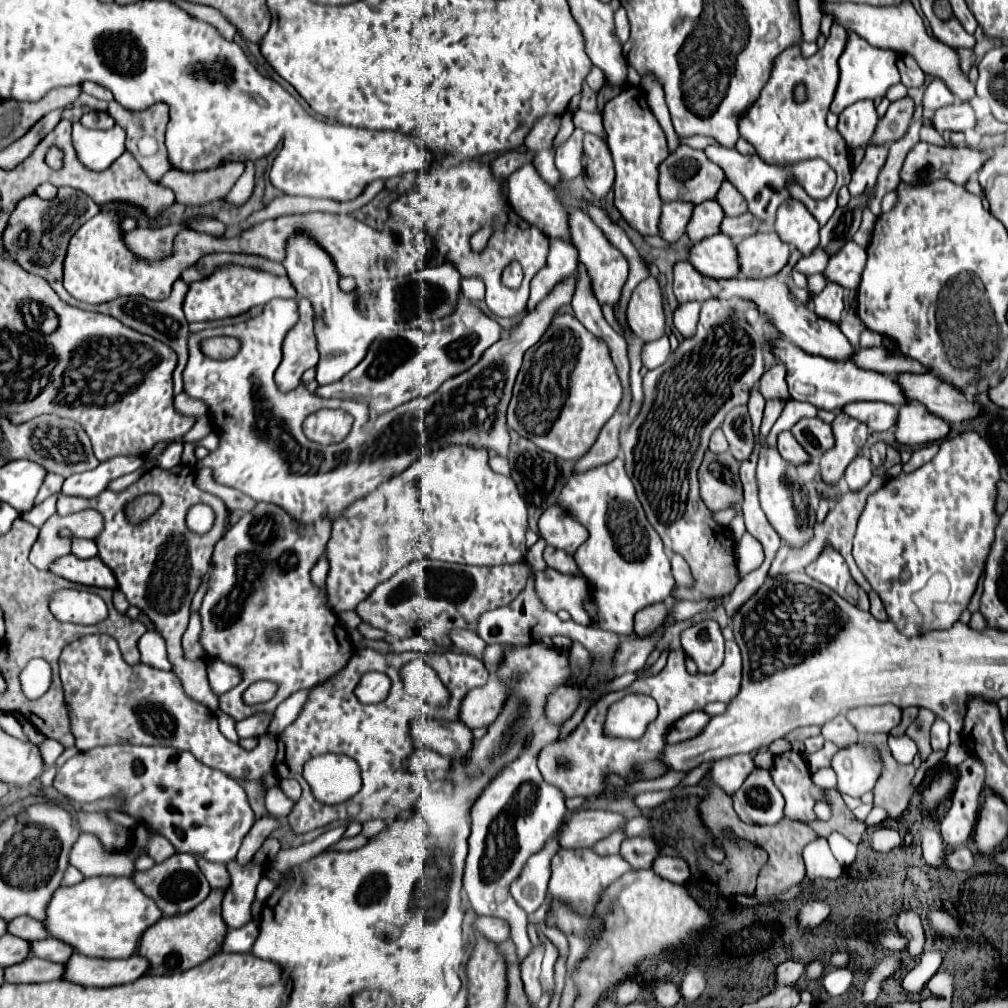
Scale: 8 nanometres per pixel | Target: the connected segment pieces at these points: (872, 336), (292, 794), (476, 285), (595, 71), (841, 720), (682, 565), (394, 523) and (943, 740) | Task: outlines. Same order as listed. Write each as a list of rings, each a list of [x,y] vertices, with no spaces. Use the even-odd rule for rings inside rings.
[[[864,329],[864,333],[862,333],[862,337],[860,337],[860,347],[876,347],[876,345],[880,345],[880,341],[882,341],[882,335],[880,333],[874,333],[874,331],[870,331],[870,329]]]
[[[284,779],[284,781],[280,781],[280,787],[282,787],[282,791],[286,793],[288,799],[292,799],[292,801],[298,801],[300,799],[300,785],[296,781]]]
[[[470,277],[461,280],[463,295],[469,300],[482,301],[485,298],[485,285],[479,277]]]
[[[592,67],[592,71],[588,73],[588,77],[586,77],[586,83],[588,83],[588,87],[592,89],[592,91],[600,91],[604,85],[606,85],[606,77],[602,75],[602,71],[598,69],[598,67]]]
[[[838,715],[830,723],[826,723],[822,727],[822,735],[826,741],[832,741],[838,747],[846,747],[846,745],[858,741],[858,737],[860,737],[844,715]]]
[[[672,555],[670,561],[672,561],[672,575],[676,579],[676,585],[686,587],[686,589],[694,587],[694,577],[692,577],[690,567],[686,565],[686,561],[680,555]]]
[[[448,447],[448,449],[440,449],[436,453],[424,453],[412,467],[408,467],[406,471],[402,471],[400,475],[396,475],[394,479],[382,483],[378,487],[376,493],[358,499],[354,505],[350,505],[340,519],[334,521],[332,525],[332,539],[328,541],[326,547],[326,557],[330,559],[330,573],[326,579],[326,589],[328,589],[328,597],[330,597],[330,605],[334,609],[334,613],[338,611],[346,611],[346,609],[356,609],[356,605],[360,601],[364,601],[376,585],[388,581],[396,571],[400,571],[402,567],[406,567],[408,563],[416,561],[416,559],[438,559],[438,561],[448,561],[448,563],[466,563],[466,565],[504,565],[504,563],[520,563],[524,561],[526,555],[526,531],[528,531],[528,511],[526,511],[526,503],[518,493],[518,487],[514,483],[512,477],[494,473],[488,465],[488,451],[484,449],[474,449],[474,447]]]
[[[938,717],[932,727],[932,747],[934,747],[934,751],[948,747],[948,727],[946,727],[946,721],[938,719]]]

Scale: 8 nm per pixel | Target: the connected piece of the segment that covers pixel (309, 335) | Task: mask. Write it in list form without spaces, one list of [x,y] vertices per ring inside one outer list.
[[[296,323],[282,345],[282,361],[275,371],[274,379],[282,392],[288,392],[300,385],[300,377],[306,369],[316,367],[318,345],[314,329],[306,329],[306,323]]]

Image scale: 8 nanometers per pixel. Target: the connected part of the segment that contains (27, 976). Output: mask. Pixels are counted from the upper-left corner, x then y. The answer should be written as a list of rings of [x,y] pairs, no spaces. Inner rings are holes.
[[[30,955],[26,961],[4,969],[4,977],[6,983],[44,983],[64,979],[64,971],[66,967],[60,963],[52,963]]]

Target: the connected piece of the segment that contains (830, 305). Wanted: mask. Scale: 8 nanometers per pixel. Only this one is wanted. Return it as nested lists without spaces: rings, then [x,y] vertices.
[[[826,285],[822,289],[822,293],[818,293],[814,297],[814,311],[818,317],[838,325],[840,323],[840,315],[844,311],[844,289],[840,285]]]

